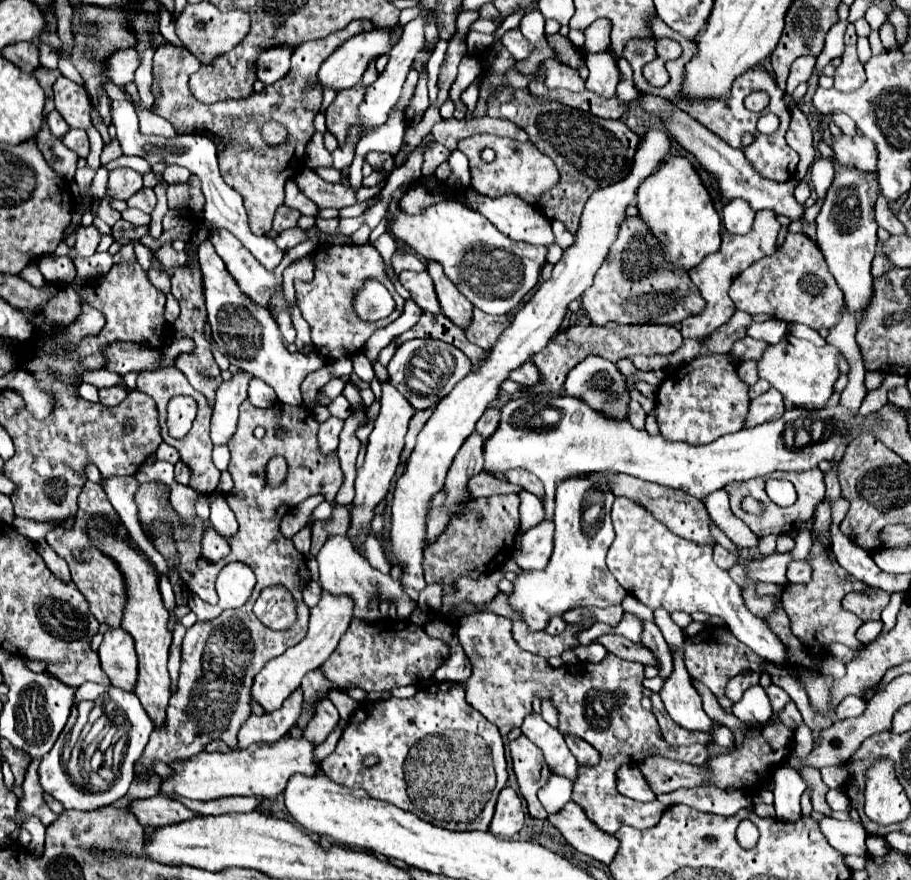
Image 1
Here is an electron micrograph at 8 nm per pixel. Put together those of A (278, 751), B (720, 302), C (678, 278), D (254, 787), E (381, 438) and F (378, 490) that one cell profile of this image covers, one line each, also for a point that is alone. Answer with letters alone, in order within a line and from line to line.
A D
B
C
E F

